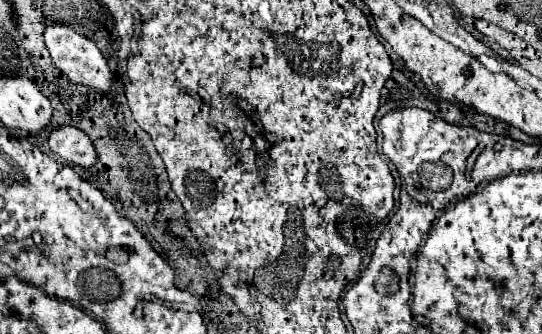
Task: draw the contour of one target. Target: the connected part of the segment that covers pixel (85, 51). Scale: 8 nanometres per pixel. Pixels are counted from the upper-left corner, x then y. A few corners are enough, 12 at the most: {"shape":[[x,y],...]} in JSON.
{"shape":[[66,25],[44,29],[54,65],[74,83],[108,93],[100,49]]}

